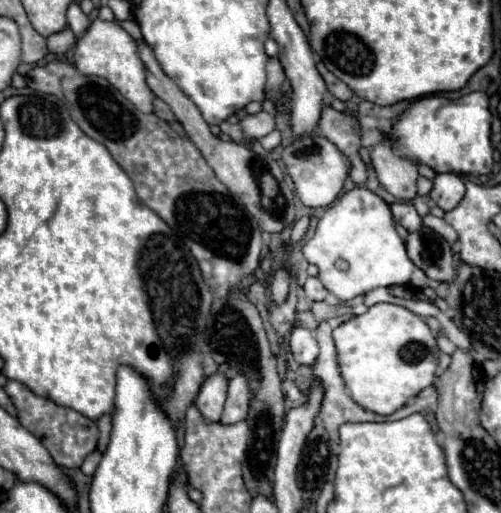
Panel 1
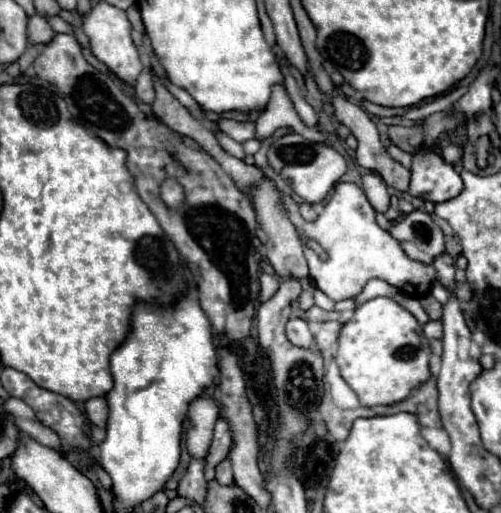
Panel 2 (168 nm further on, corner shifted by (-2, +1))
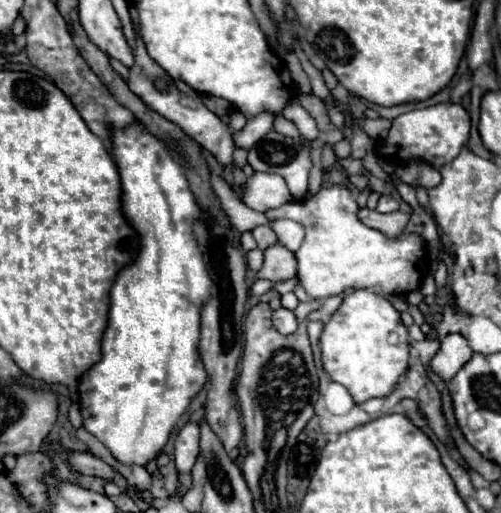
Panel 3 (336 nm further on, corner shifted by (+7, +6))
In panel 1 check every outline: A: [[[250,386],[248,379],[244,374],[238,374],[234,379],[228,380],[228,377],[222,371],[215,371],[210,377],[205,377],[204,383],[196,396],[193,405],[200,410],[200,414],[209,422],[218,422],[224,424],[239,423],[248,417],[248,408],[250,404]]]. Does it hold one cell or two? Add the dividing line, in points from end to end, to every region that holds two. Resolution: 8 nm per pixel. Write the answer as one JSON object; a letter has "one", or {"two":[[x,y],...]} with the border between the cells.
{"A":{"two":[[229,381],[225,401],[220,420]]}}

